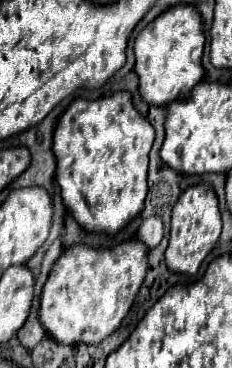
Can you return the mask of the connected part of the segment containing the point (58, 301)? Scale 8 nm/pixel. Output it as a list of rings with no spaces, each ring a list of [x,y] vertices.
[[[138,239],[108,249],[74,245],[54,263],[40,297],[40,323],[58,343],[100,343],[112,335],[128,315],[148,269],[148,249]]]

